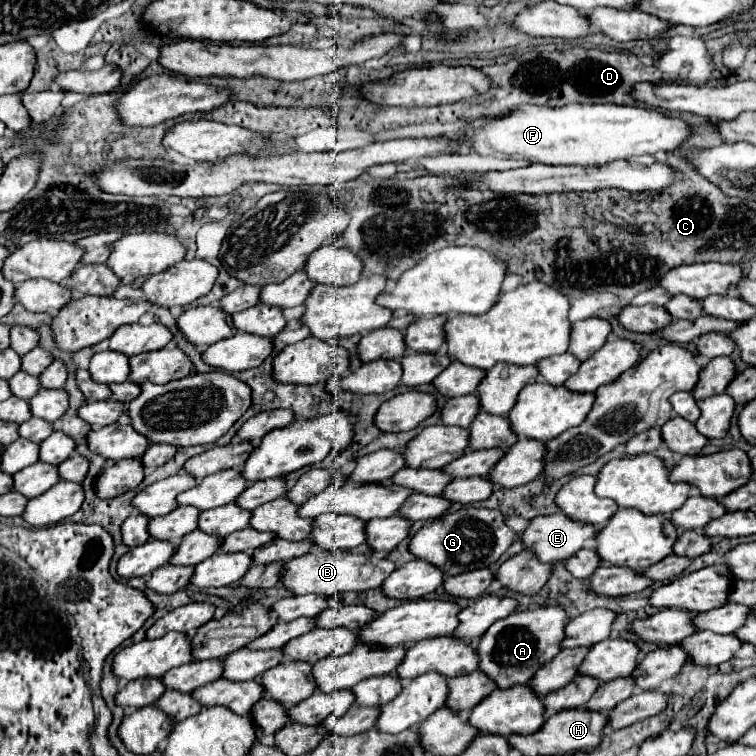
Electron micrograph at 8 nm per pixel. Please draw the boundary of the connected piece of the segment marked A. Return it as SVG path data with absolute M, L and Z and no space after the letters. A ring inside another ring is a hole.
M554 606L514 612L508 618L494 622L480 638L480 670L486 672L498 684L498 688L528 684L534 678L534 672L538 672L542 664L550 662L562 650L562 640L566 638L564 628L568 622L570 618L566 616L566 612Z

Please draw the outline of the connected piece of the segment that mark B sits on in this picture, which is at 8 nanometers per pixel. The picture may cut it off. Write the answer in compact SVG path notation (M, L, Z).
M360 544L358 548L352 548L352 550L334 550L334 552L326 552L324 548L314 548L308 554L284 564L282 584L292 594L312 592L312 594L338 596L352 590L362 592L370 588L380 588L394 570L396 570L394 562L390 558L378 558L368 544Z

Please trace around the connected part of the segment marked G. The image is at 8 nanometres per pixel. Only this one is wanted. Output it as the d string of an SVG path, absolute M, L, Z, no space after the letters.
M460 508L458 512L448 512L442 518L434 520L430 526L420 528L410 540L410 552L416 558L428 560L438 566L444 576L454 576L496 564L500 556L514 542L516 532L508 528L500 510L490 508Z

